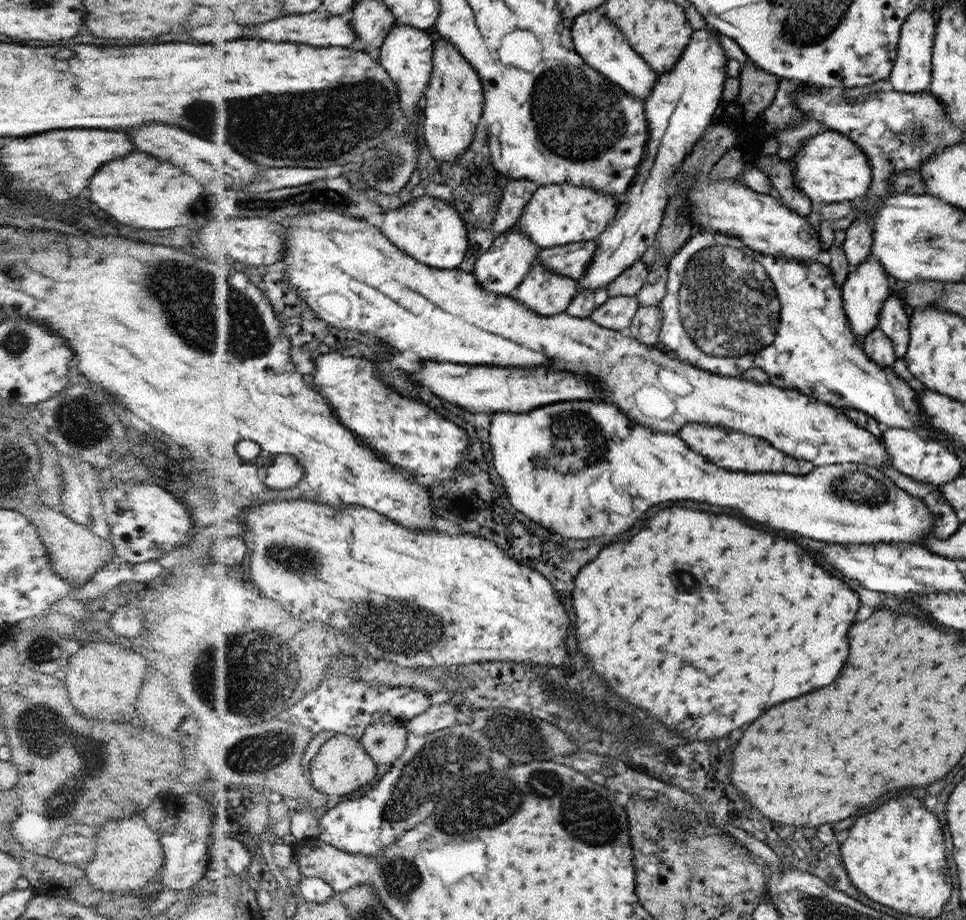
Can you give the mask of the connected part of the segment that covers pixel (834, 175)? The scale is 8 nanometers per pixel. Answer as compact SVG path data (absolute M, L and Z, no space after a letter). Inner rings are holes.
M823 129L816 135L804 140L804 145L786 161L785 176L794 174L794 186L804 192L812 203L818 205L840 203L864 197L874 182L872 164L863 154L864 150L854 144L842 132Z

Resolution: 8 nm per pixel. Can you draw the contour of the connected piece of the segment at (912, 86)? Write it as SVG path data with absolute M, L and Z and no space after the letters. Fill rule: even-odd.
M920 7L914 10L900 30L896 58L892 73L886 79L889 89L896 92L918 94L931 88L931 60L934 46L934 20Z

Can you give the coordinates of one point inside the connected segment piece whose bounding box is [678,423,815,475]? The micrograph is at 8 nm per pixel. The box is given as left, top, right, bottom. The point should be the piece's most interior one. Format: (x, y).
(736, 451)

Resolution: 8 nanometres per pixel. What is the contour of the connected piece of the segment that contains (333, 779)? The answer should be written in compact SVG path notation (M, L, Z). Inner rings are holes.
M336 734L323 744L320 752L312 759L310 773L318 790L326 795L344 797L370 786L378 776L378 763L372 758L363 741L356 740L350 734Z

